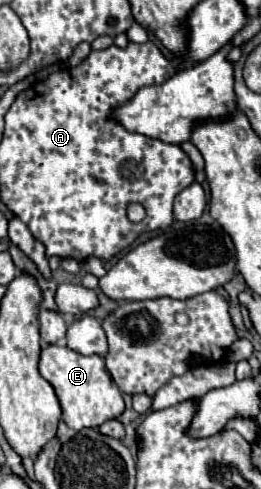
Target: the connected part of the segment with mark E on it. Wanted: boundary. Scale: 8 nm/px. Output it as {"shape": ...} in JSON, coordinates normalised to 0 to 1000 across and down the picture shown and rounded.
{"shape":[[[180,708],[157,716],[149,761],[203,789],[241,838],[241,863],[280,879],[372,875],[395,863],[464,851],[479,838],[464,798],[410,761],[395,728],[287,724],[280,716],[257,716],[257,708]]]}

